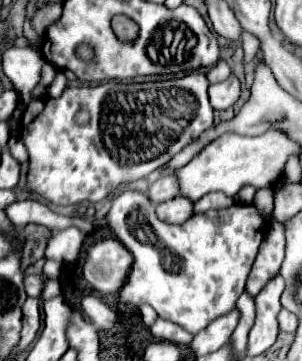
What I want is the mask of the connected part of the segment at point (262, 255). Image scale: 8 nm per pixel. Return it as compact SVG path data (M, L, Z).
M272 224L268 230L264 244L260 244L260 252L256 256L256 262L252 266L252 272L248 276L248 288L252 296L256 296L264 284L278 274L280 264L284 260L284 226L282 224Z

